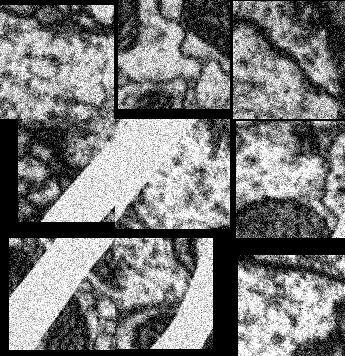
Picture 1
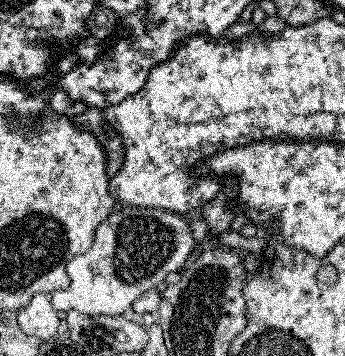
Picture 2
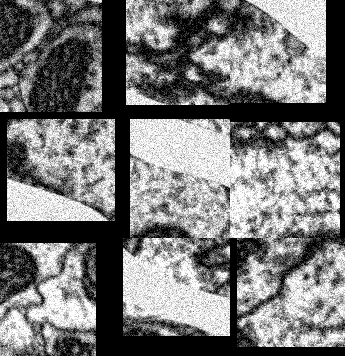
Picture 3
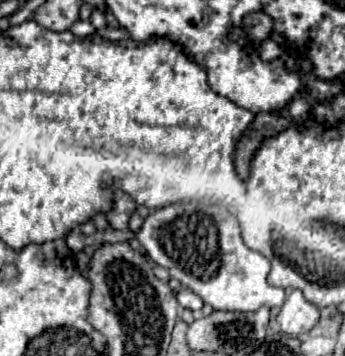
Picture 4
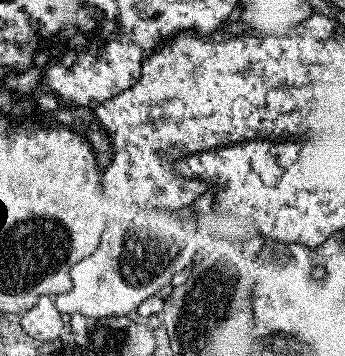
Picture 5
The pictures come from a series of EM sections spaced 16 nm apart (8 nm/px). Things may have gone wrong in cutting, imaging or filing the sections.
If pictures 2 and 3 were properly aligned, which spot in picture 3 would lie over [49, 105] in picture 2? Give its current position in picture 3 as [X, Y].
[184, 76]

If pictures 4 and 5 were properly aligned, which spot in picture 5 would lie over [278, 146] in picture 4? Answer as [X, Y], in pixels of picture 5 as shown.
[70, 140]

